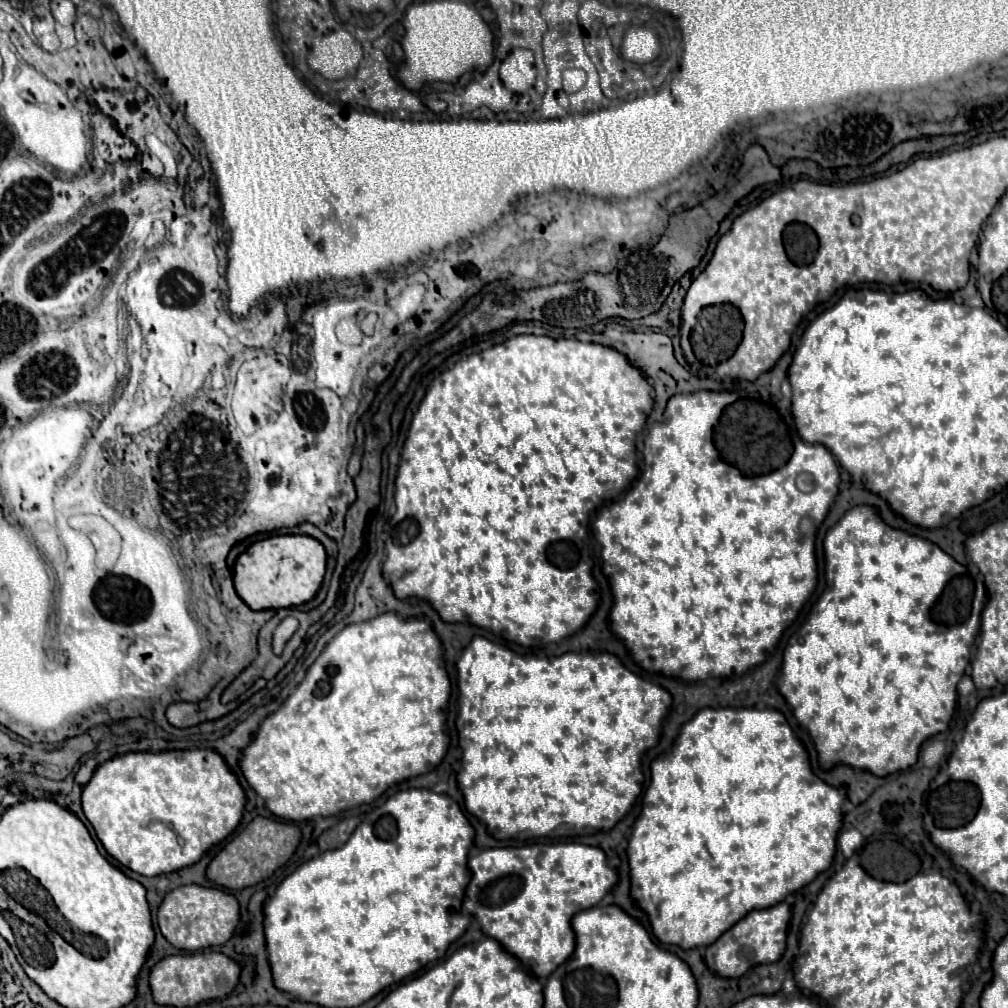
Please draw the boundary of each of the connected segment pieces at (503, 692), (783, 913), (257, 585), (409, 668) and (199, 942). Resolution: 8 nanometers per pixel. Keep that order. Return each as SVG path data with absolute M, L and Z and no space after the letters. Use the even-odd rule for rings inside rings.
M474 637L468 649L462 653L462 657L456 663L458 669L458 717L456 717L456 729L458 729L458 743L462 749L462 767L456 775L458 787L464 795L464 807L470 815L474 815L480 823L486 825L486 831L498 839L498 841L534 841L540 837L564 837L564 835L592 835L596 831L608 831L612 829L634 805L642 791L642 773L638 771L640 755L658 743L660 737L660 723L672 703L672 697L662 687L644 681L642 677L628 671L614 655L610 653L566 653L560 657L522 657L514 651L496 645L484 637Z
M778 903L770 909L750 911L736 925L732 925L726 933L722 933L712 945L706 947L704 963L708 965L710 971L728 979L742 977L750 967L758 963L774 963L776 959L782 957L784 947L786 947L788 919L790 919L790 907L786 903Z
M274 535L250 545L234 563L234 587L238 597L254 611L294 607L310 601L326 573L326 551L308 535Z
M384 613L378 615L372 621L366 623L354 623L348 625L346 629L342 629L332 641L330 645L324 647L324 651L320 653L320 657L310 665L310 669L306 671L306 677L302 679L302 683L294 689L294 693L284 701L284 705L274 711L272 715L268 715L262 723L260 729L256 731L256 735L252 737L250 745L246 745L242 749L242 755L238 759L238 765L242 769L242 775L246 777L248 785L256 791L258 797L264 799L264 805L276 815L282 817L286 821L306 821L306 819L314 819L314 817L326 817L326 815L336 815L344 809L362 805L362 803L372 803L376 797L380 797L388 787L402 783L410 777L418 777L422 773L428 773L430 769L434 769L434 765L438 765L442 761L442 757L446 755L448 749L448 735L444 733L444 713L442 707L448 703L450 697L450 679L442 667L442 647L440 641L434 633L434 629L424 621L424 619L402 619L396 613ZM310 701L310 709L306 713L296 713L296 709L304 703Z
M182 885L170 893L166 893L164 901L158 907L158 927L166 941L180 951L200 951L206 947L224 945L240 919L238 901L214 887L200 885Z

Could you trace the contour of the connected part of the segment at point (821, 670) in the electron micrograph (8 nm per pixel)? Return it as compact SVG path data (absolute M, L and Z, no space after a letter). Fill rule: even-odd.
M866 505L850 509L826 533L824 559L826 559L826 589L818 597L818 601L812 605L808 621L790 637L786 651L784 651L784 663L782 663L782 671L776 681L776 687L778 687L780 695L786 699L786 703L792 707L792 713L798 719L798 723L810 733L822 771L828 771L836 765L850 765L854 769L870 771L876 777L886 777L890 773L896 773L900 769L908 769L910 765L914 765L918 759L920 745L928 737L942 733L948 727L954 707L956 707L956 683L960 681L966 665L970 663L972 647L976 643L976 635L980 629L980 613L984 609L986 587L984 587L980 573L974 571L974 575L972 575L968 571L968 567L956 563L938 545L934 545L926 539L912 537L904 531L890 529L888 525L882 523L878 513Z

